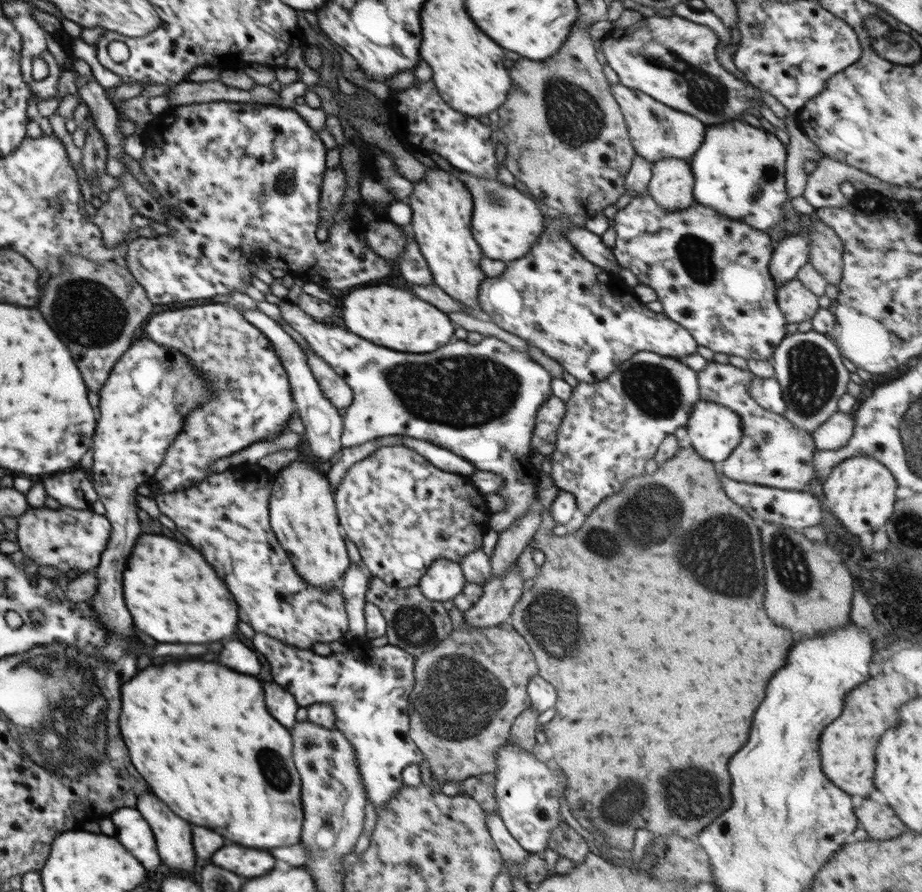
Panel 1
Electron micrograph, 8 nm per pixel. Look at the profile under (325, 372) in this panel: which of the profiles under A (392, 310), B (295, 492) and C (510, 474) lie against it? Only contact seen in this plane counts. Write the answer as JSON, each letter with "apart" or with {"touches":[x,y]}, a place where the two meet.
{"A":"apart","B":"apart","C":{"touches":[335,373]}}

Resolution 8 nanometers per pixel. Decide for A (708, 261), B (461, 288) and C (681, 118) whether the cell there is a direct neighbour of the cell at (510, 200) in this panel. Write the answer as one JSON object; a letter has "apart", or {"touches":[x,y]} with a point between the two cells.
{"A":"apart","B":{"touches":[472,206]},"C":"apart"}

